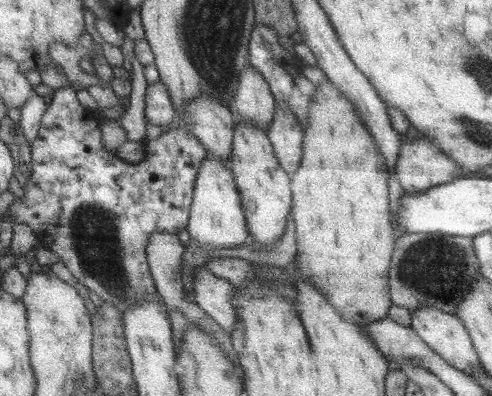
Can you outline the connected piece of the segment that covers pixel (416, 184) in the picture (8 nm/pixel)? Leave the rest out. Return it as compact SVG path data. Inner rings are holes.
M403 135L395 175L407 194L415 194L464 177L465 171L430 139L407 142Z

